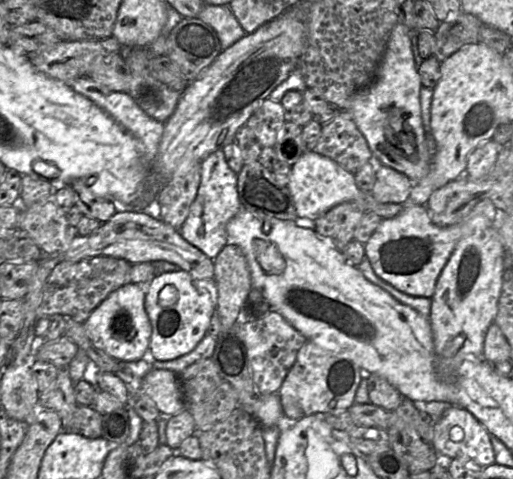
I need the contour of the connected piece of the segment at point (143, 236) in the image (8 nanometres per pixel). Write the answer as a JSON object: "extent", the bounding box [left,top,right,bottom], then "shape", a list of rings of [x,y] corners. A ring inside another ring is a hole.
{"extent":[60,208,214,280],"shape":[[[120,208],[106,223],[89,236],[75,234],[68,250],[60,257],[64,261],[78,261],[91,257],[113,257],[132,265],[169,262],[199,280],[214,280],[214,260],[188,243],[179,233],[149,212]]]}

